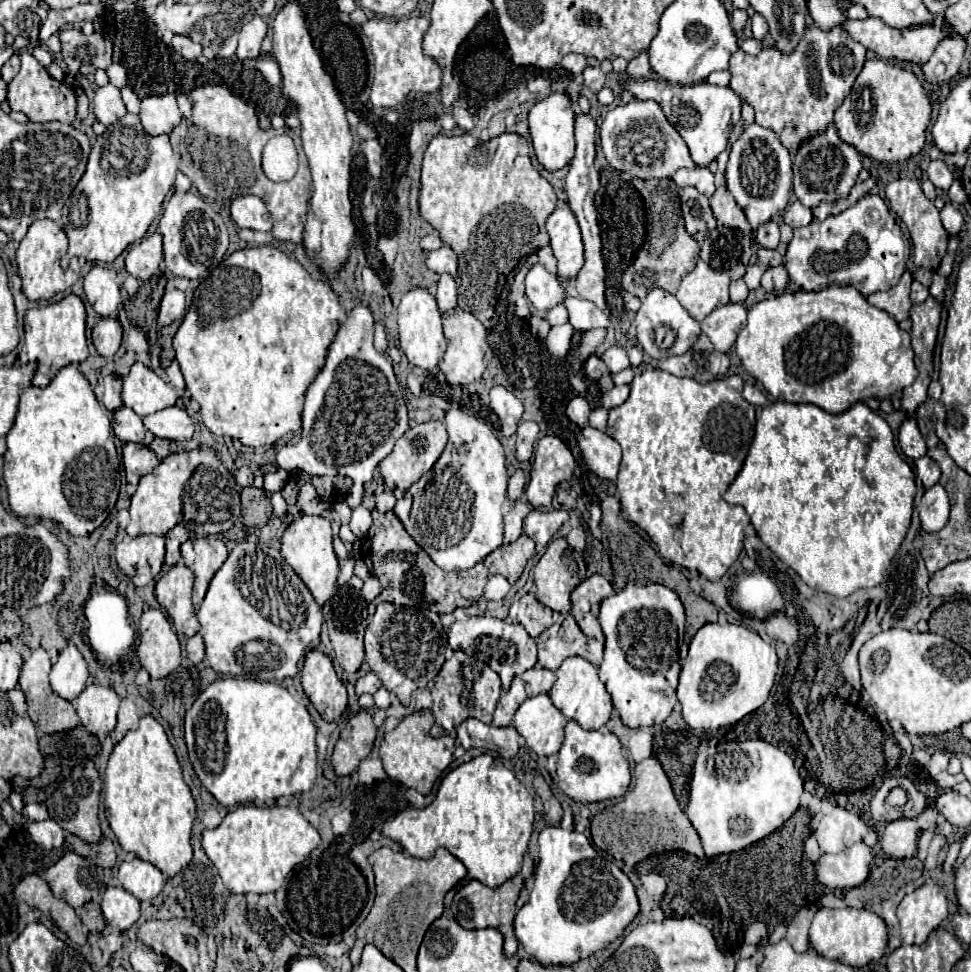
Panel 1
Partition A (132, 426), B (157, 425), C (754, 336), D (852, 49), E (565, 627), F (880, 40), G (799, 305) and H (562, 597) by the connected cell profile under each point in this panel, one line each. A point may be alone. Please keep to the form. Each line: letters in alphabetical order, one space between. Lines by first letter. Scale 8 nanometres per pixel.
A
B
C G
D
E
F
H

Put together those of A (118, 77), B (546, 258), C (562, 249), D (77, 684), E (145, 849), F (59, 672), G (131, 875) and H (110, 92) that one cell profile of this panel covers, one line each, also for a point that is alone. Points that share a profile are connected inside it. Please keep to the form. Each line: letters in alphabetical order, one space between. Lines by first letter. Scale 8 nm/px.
A
B
C
D F
E
G
H

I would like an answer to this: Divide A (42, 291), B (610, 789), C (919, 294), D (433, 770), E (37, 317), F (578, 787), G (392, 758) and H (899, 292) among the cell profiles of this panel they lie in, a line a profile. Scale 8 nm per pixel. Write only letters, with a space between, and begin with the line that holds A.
A
B F
C
D G
E
H

